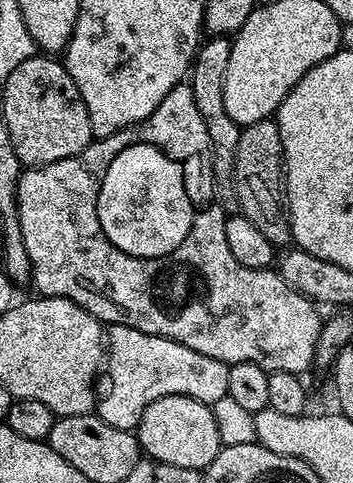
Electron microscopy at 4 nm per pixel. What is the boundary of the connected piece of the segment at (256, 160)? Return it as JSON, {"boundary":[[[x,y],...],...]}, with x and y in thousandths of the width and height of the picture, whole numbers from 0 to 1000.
{"boundary":[[[782,244],[697,255],[683,265],[677,308],[666,308],[660,387],[671,395],[671,429],[768,499],[776,513],[807,516],[830,503],[819,464],[819,431],[807,408],[807,327]]]}

